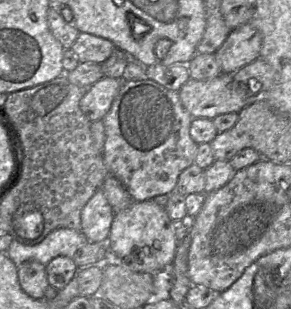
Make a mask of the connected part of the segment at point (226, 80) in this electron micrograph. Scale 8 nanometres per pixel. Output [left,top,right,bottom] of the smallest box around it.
[178,73,254,120]

